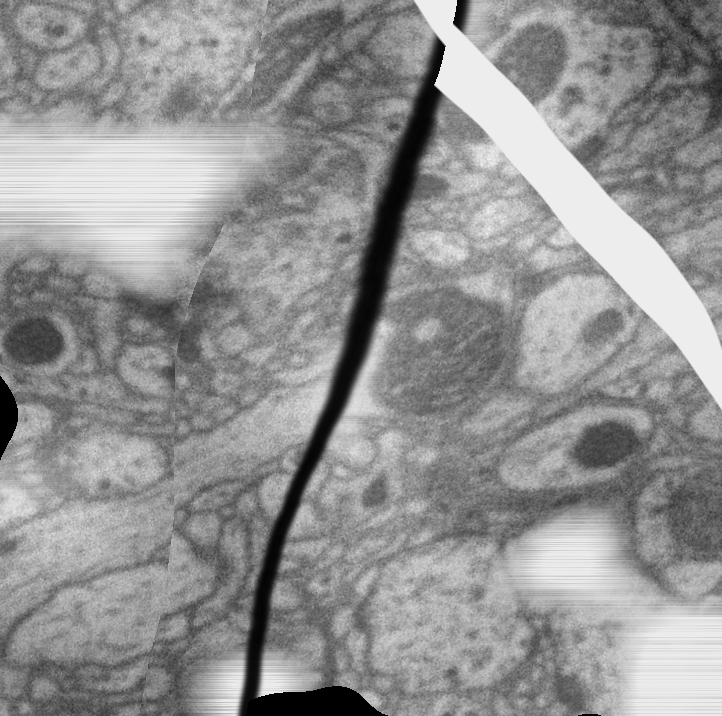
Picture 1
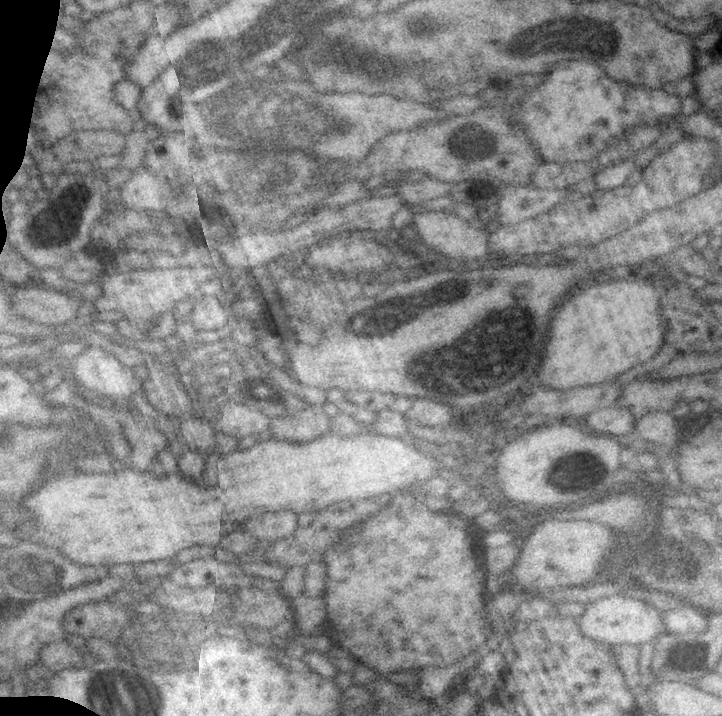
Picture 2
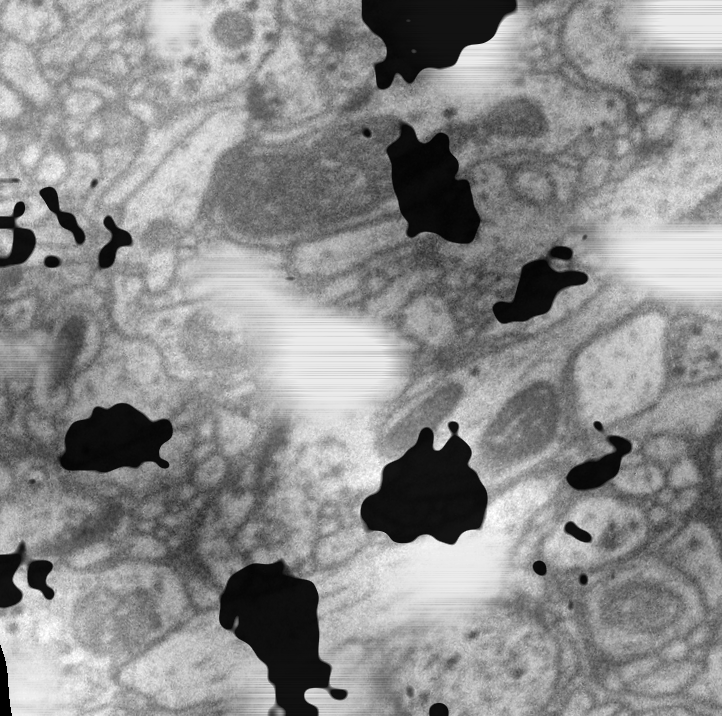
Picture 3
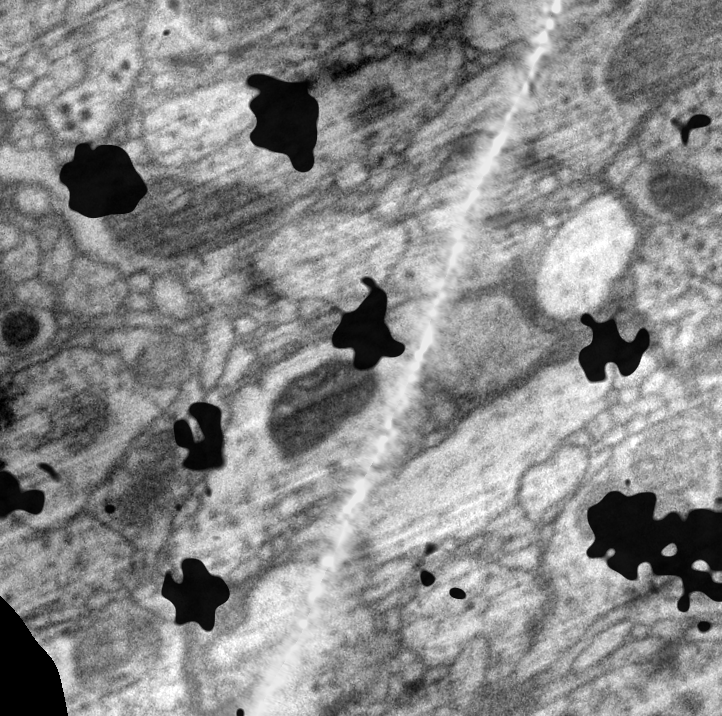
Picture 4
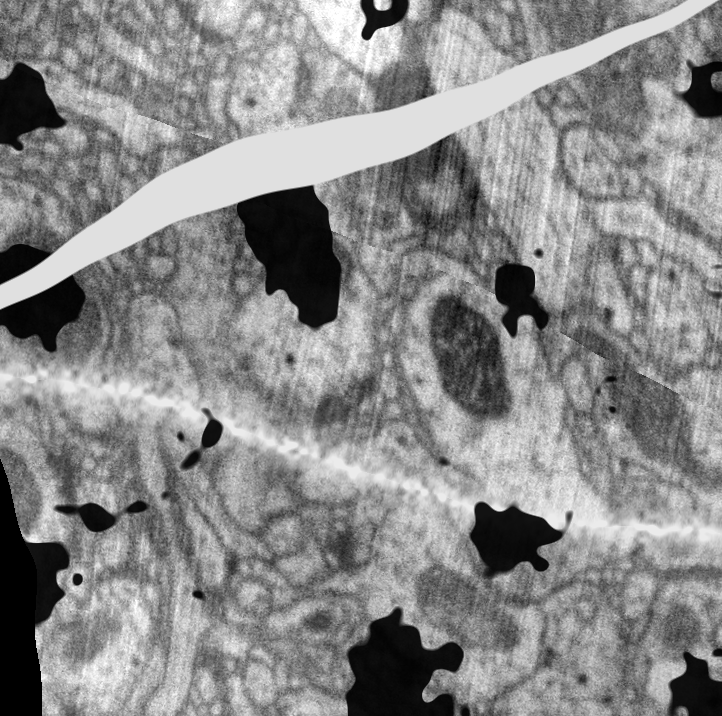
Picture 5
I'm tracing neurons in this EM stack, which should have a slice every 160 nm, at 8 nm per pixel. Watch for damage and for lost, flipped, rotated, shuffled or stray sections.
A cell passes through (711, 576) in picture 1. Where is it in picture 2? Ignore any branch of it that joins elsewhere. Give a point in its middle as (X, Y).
(619, 619)

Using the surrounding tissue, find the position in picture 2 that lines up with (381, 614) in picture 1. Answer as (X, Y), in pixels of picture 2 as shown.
(356, 591)

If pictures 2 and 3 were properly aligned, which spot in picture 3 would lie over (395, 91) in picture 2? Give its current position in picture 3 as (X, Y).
(348, 214)

